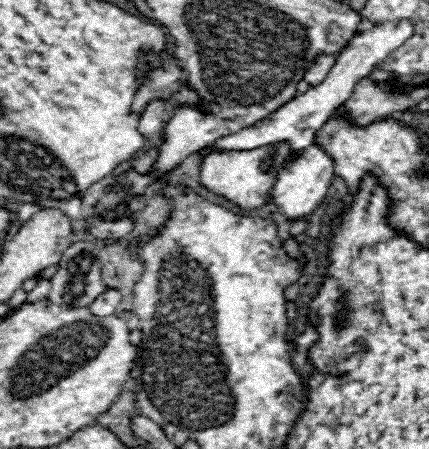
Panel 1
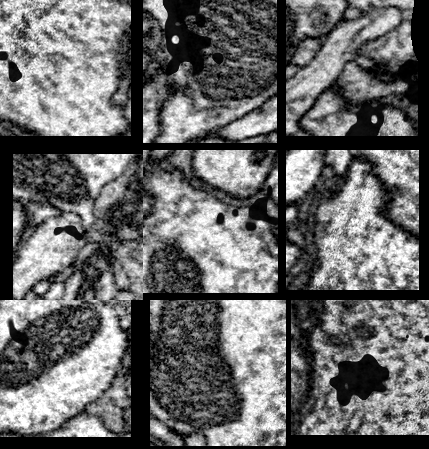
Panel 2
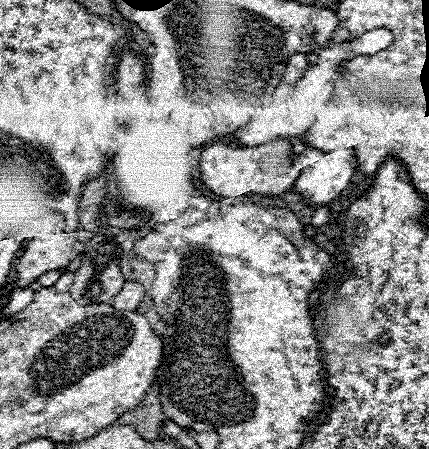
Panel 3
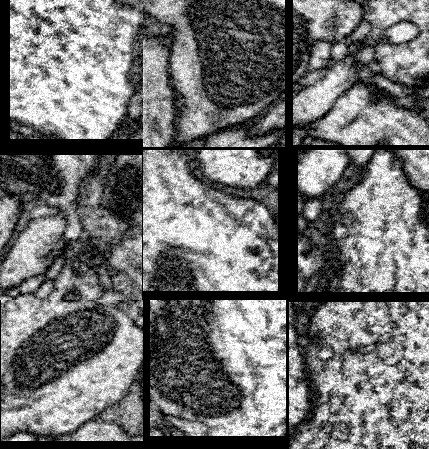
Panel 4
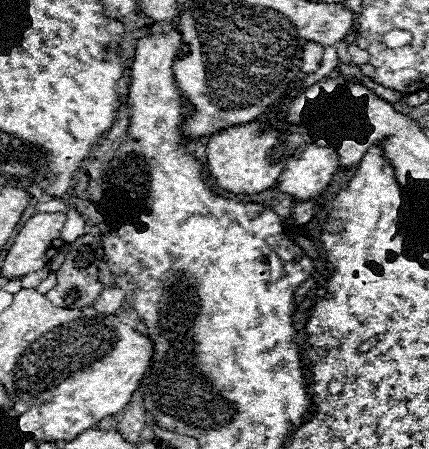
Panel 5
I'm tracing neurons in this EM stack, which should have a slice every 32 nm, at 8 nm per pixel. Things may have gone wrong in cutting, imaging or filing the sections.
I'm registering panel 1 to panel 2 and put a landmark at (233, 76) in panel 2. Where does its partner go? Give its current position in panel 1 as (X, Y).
(242, 84)

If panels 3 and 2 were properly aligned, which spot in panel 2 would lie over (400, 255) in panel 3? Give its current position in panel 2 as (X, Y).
(370, 249)

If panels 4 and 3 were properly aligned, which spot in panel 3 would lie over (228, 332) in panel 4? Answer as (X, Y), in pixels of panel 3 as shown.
(241, 342)

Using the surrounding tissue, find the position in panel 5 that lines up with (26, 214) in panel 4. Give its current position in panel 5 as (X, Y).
(27, 209)

